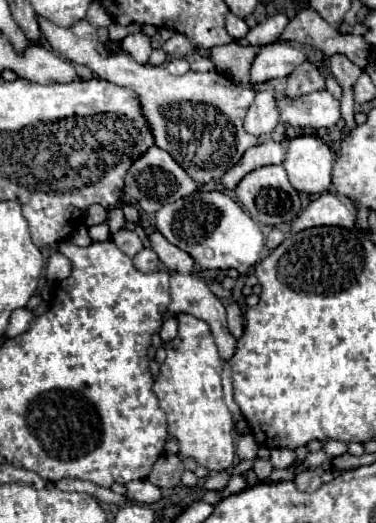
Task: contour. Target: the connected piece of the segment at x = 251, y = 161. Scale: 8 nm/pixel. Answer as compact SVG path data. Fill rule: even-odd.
M265 139L259 145L247 149L245 155L241 157L241 161L233 169L229 169L229 173L225 173L221 183L227 189L235 189L237 183L253 169L259 169L263 165L281 165L285 161L285 151L287 151L287 147L283 141Z

